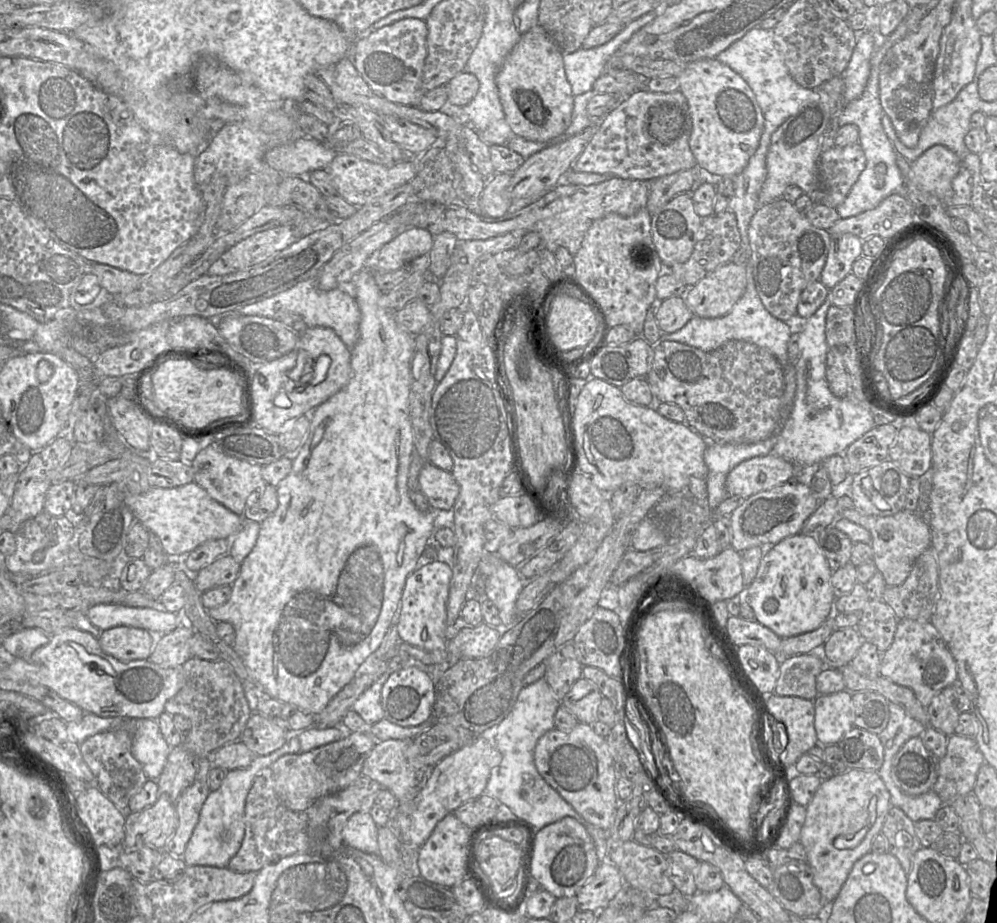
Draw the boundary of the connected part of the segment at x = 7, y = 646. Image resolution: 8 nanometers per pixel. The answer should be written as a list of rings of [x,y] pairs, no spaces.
[[[21,628],[16,633],[7,637],[2,647],[14,658],[30,659],[33,652],[46,645],[51,636],[39,628]]]

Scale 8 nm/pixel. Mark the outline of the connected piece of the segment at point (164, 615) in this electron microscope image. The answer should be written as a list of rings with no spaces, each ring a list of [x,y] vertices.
[[[115,603],[94,605],[87,610],[86,616],[102,631],[116,626],[131,626],[169,633],[179,625],[187,623],[182,614]]]

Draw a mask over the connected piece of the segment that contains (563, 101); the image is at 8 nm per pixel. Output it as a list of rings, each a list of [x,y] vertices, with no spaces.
[[[539,24],[521,35],[496,75],[506,120],[525,139],[547,142],[561,135],[572,120],[574,95],[563,64],[563,52]]]

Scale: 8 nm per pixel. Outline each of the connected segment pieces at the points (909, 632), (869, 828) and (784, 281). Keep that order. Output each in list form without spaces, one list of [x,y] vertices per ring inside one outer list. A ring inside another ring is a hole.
[[[914,619],[899,620],[892,645],[882,653],[880,675],[910,688],[925,708],[943,689],[958,683],[956,661],[939,631],[931,621]]]
[[[850,769],[845,774],[834,775],[829,780],[822,781],[813,799],[806,806],[800,843],[805,847],[807,863],[812,868],[814,883],[820,891],[823,906],[836,899],[854,863],[871,851],[873,840],[881,833],[890,807],[890,793],[878,771]]]
[[[779,198],[758,207],[748,227],[748,239],[753,278],[763,305],[774,317],[784,322],[791,321],[797,315],[802,291],[810,283],[820,279],[831,242],[830,233],[828,230],[813,226],[808,218],[795,208],[794,203]]]

